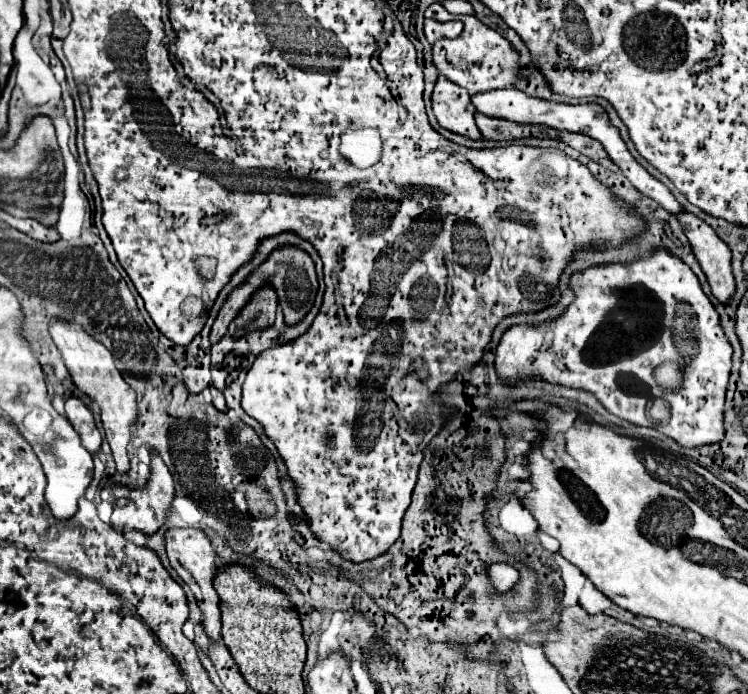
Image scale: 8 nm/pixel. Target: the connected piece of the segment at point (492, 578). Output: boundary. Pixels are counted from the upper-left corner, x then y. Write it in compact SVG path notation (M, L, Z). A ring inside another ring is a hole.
M494 563L486 569L486 573L488 573L488 581L490 581L496 595L508 593L520 579L518 569L514 569L508 563Z

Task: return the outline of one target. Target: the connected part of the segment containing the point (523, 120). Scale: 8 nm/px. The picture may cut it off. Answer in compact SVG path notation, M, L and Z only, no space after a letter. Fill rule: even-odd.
M504 87L504 89L496 89L492 93L478 93L472 97L472 103L476 107L478 113L486 115L486 117L500 117L500 119L508 119L512 123L520 123L520 125L548 125L552 129L558 131L572 131L572 133L582 133L588 135L596 141L602 143L602 147L606 149L608 157L620 167L620 171L628 177L628 181L646 197L654 199L656 203L660 203L668 213L678 215L684 211L684 207L674 199L674 195L670 193L670 189L660 183L658 179L654 179L626 149L626 143L620 139L620 133L614 125L610 125L610 119L606 115L606 111L596 105L596 103L584 103L584 105L566 105L566 103L552 103L552 101L542 101L536 97L530 97L522 91L518 91L516 87Z

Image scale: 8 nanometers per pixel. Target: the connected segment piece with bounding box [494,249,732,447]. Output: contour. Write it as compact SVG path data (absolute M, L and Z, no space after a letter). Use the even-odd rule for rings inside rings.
M658 249L652 257L630 265L592 267L572 275L576 301L566 315L542 325L512 327L504 333L496 349L496 373L500 381L518 385L526 379L542 379L554 385L574 387L592 393L606 411L640 427L654 427L662 435L674 439L680 447L712 445L724 439L724 397L732 367L732 345L728 343L718 313L704 295L698 277L688 265L668 251ZM662 363L676 363L682 371L682 383L676 391L662 389L654 379L654 369ZM650 397L660 397L670 403L670 421L660 423L648 415L646 403Z

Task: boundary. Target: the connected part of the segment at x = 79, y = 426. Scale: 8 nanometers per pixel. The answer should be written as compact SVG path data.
M70 397L70 399L66 401L66 419L72 423L72 427L74 427L76 433L80 435L82 445L84 445L92 455L98 455L102 437L100 437L100 431L98 431L96 425L94 425L94 419L92 419L92 413L88 411L88 407L86 407L80 399Z

